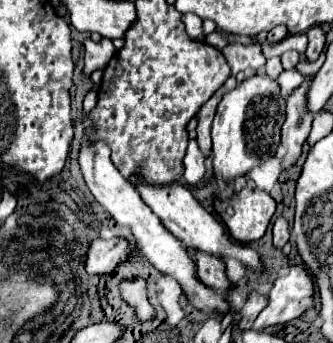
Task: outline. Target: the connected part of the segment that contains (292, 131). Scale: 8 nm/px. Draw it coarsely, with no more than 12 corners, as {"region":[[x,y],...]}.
{"region":[[302,83],[286,99],[282,125],[282,169],[288,171],[302,153],[312,125]]}

